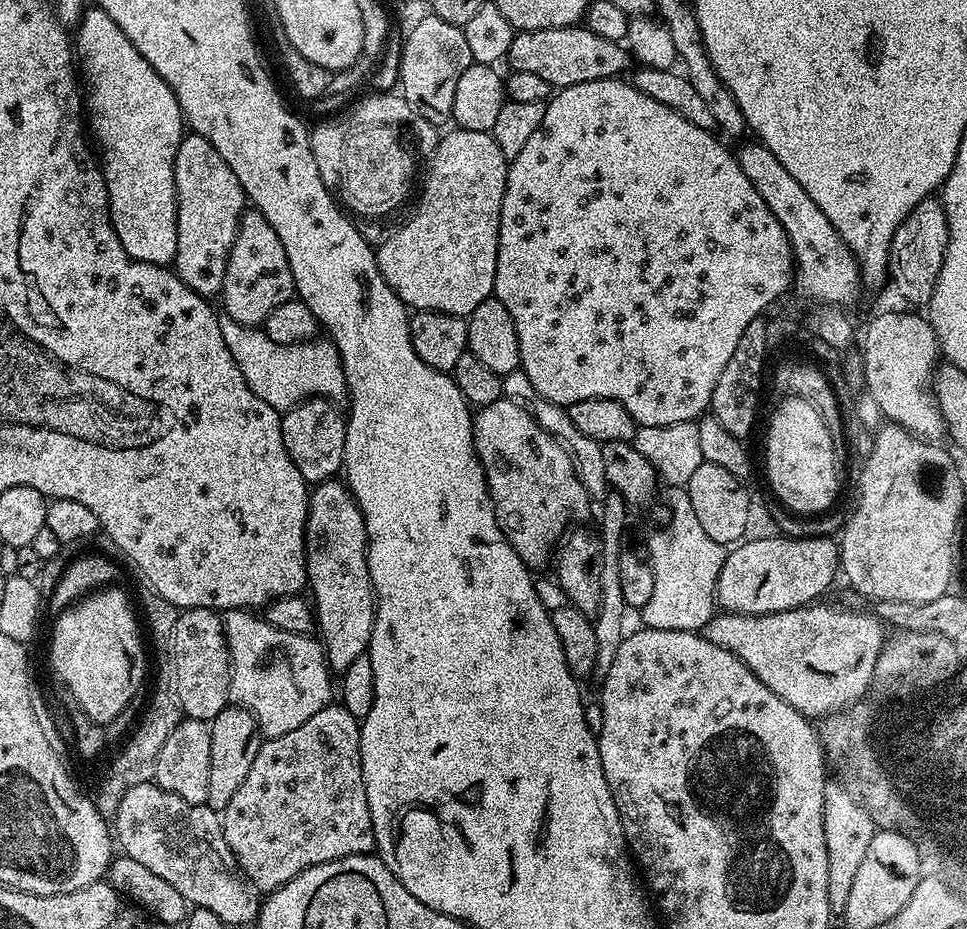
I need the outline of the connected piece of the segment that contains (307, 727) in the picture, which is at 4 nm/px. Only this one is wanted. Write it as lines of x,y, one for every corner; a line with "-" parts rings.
331,702
324,709
319,710
312,718
302,723
302,726
290,733
282,734
281,737
265,739
261,743
258,754
254,758
254,766
250,766
250,774
246,774
246,782
238,786
234,798
230,798
230,806
226,806
222,813
222,823
226,842
231,846
236,856
236,863
244,877
253,888
267,894
281,888
290,878
302,874
310,866
318,866
322,862
334,862
338,858
347,856
362,856
371,853
376,846
374,838
374,826
370,818
370,806
366,798
366,786
362,778
362,758
360,757
360,725
361,721
350,714
344,705
339,702

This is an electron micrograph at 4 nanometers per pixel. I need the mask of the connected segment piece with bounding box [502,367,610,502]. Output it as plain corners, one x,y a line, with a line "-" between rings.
521,367
515,368
510,374
503,376
504,395
503,399
520,404
523,408
528,409
528,412
538,422
538,426
542,426
542,430
546,430
560,444
567,448
572,455
572,461
576,467
578,478
582,482
582,486
589,494
593,501
603,501
608,495
610,489
608,479
606,478
606,469
604,460
602,459
602,444
594,438
586,438
586,434
582,434
582,430
578,430
574,426
574,422
570,422
567,407
563,404
555,404
546,398
542,398
534,390
534,386
530,382
530,378
526,378
524,369

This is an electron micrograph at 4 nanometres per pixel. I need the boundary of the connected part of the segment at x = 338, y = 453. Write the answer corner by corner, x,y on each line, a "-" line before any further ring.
313,396
295,404
280,418
282,442
286,446
286,454
290,454
290,462
298,466
298,474
302,474
302,478
310,486
339,477
344,467
346,416
336,407
333,401
326,400
323,396

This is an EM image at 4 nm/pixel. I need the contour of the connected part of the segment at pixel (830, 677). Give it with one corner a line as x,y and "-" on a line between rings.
816,602
811,606
771,612
765,616
751,616
745,612
717,611
710,617
702,629
702,635
714,646
730,650
748,669
761,680
782,702
794,706
801,714
809,718
823,718
833,712
851,709
864,695
869,695
872,687
872,675
879,652
886,641
885,625
875,615
864,612
851,612
848,608
831,608
825,602

